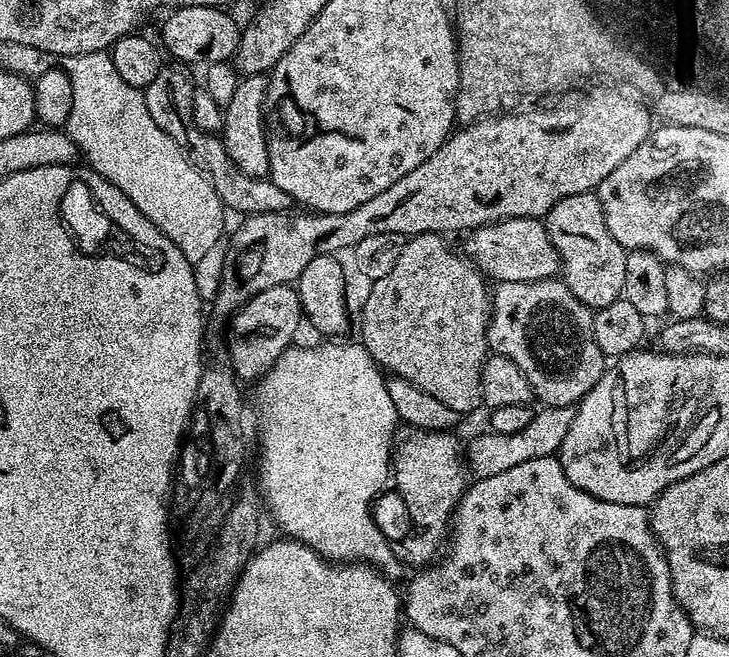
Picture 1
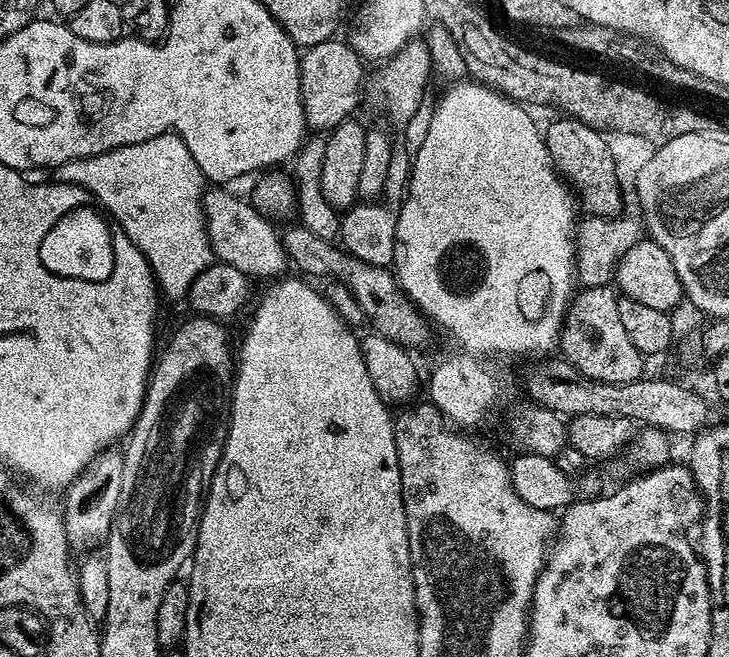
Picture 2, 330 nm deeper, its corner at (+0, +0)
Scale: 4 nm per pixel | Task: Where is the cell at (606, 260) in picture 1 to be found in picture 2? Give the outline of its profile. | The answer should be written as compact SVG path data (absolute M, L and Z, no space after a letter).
M561 116L552 121L547 130L544 130L545 137L545 151L548 151L552 156L553 167L555 171L569 183L574 182L578 193L578 198L581 207L583 206L589 211L587 212L592 216L602 216L605 218L611 218L617 215L621 211L622 196L620 194L620 177L616 172L615 161L613 160L613 154L611 154L609 141L605 138L605 135L594 128L588 126L586 123L571 117Z

